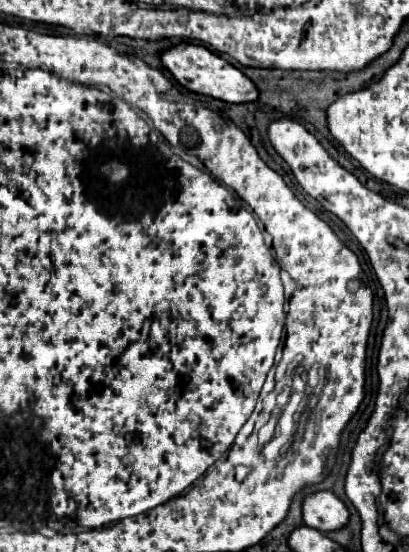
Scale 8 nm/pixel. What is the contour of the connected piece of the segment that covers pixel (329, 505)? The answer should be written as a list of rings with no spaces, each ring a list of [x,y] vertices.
[[[314,491],[302,499],[302,517],[308,527],[334,531],[346,525],[350,513],[332,491]]]

